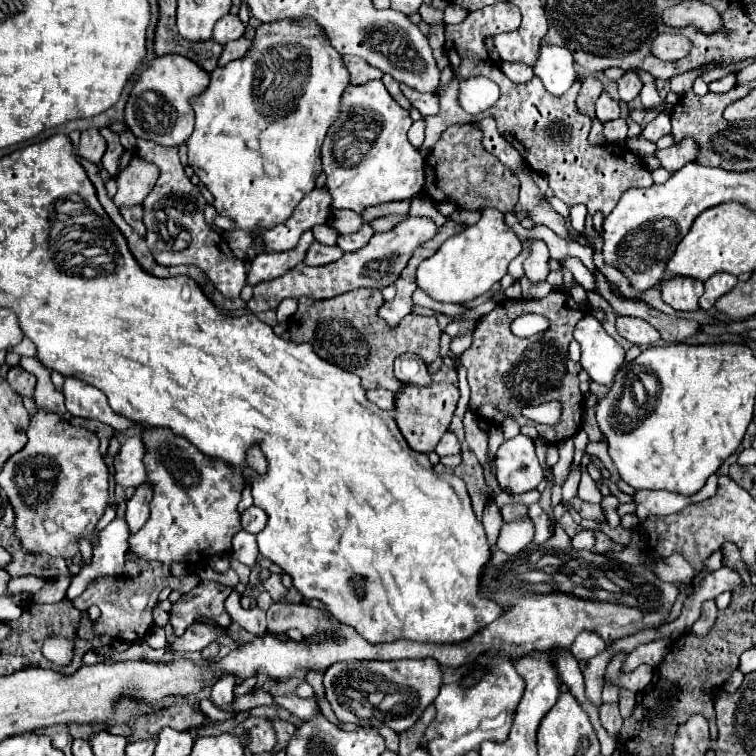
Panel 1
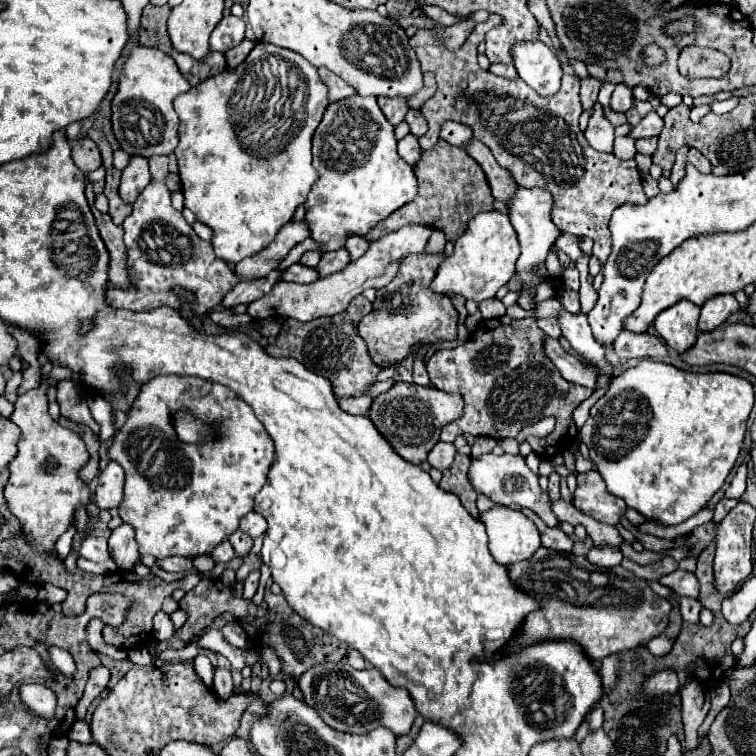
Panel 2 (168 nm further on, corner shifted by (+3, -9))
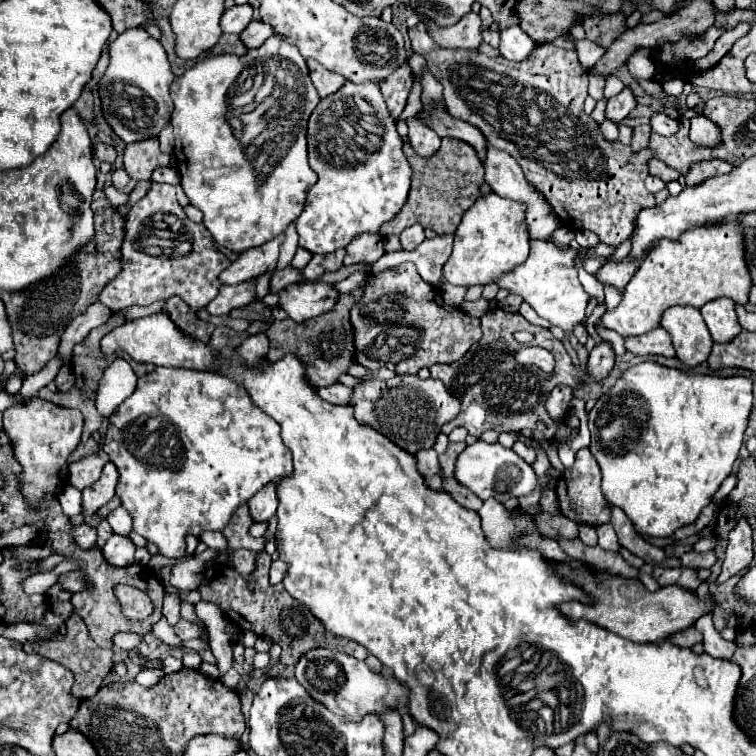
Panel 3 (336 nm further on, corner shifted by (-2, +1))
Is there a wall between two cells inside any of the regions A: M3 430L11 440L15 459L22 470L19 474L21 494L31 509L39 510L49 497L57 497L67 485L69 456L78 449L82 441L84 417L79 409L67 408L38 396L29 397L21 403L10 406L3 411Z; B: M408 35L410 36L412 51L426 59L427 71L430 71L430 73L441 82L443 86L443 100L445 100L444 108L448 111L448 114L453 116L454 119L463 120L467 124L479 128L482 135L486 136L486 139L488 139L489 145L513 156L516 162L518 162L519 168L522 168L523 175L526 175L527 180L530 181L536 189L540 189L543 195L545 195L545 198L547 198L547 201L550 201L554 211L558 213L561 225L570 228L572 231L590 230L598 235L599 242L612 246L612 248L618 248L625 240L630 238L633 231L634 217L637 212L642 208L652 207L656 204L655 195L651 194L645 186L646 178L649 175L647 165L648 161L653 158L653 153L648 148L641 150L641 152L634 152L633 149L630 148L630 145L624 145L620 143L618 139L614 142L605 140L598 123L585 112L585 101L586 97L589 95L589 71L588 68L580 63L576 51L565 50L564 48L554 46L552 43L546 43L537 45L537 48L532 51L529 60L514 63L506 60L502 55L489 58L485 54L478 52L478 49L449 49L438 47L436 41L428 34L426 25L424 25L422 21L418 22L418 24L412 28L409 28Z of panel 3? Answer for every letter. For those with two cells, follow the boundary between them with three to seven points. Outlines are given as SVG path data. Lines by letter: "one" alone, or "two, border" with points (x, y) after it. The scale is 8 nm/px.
A: one
B: one

